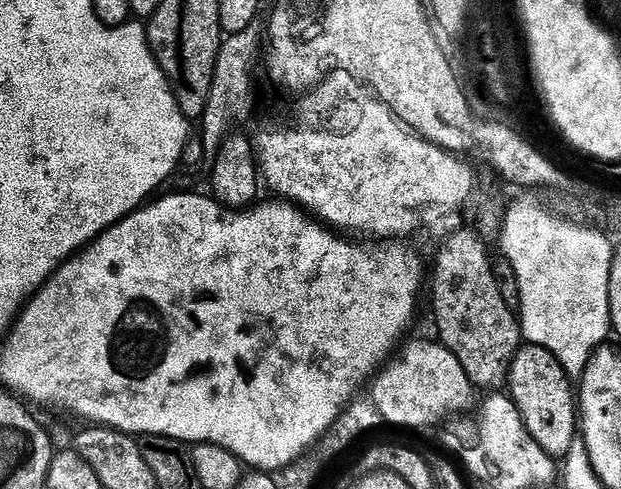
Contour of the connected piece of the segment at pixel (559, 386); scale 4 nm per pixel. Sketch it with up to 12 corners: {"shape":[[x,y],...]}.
{"shape":[[544,347],[510,360],[508,396],[562,459],[576,436],[571,378]]}

